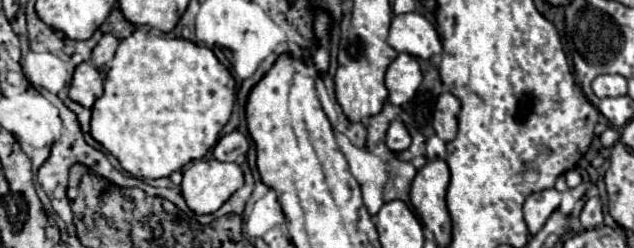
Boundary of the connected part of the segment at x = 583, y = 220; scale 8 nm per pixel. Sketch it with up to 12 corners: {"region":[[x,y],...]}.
{"region":[[593,196],[579,214],[581,228],[597,228],[603,224],[601,200]]}

